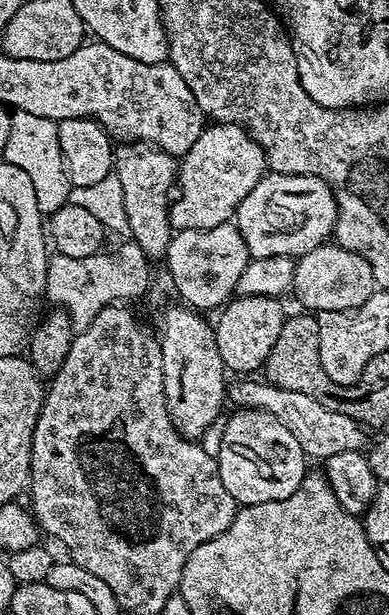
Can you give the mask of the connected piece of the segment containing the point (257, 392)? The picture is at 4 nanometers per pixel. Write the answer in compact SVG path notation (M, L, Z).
M238 379L235 380L238 381L235 385L233 382L229 386L229 404L231 406L234 404L234 407L238 409L263 409L276 415L276 419L280 419L280 423L284 423L284 427L288 427L288 431L292 431L296 443L300 443L307 458L325 459L332 455L340 455L340 451L362 451L367 448L367 430L356 419L352 419L340 411L332 411L332 407L324 407L324 403L312 399L312 395L307 393L288 391L284 387L270 384L265 379L250 380L254 379Z

